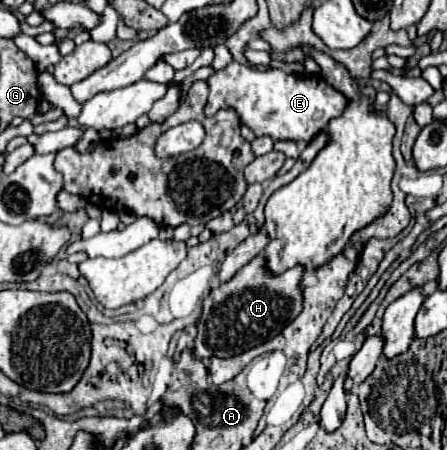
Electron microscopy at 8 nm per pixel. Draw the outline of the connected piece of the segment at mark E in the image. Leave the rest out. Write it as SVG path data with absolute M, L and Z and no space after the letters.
M228 64L224 70L216 72L214 78L208 80L210 98L206 106L206 114L214 114L220 108L236 108L240 120L248 124L256 136L270 136L276 140L294 140L294 142L310 142L320 130L328 126L328 122L344 112L348 100L342 92L334 90L324 78L308 76L308 74L286 74L284 70L254 70L242 64Z

